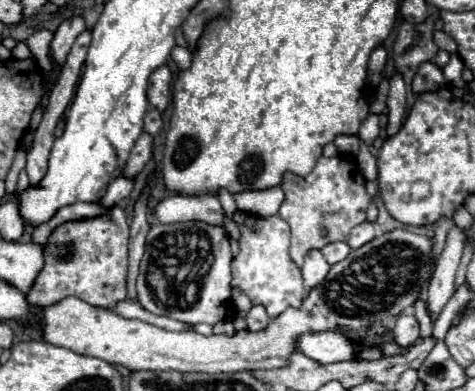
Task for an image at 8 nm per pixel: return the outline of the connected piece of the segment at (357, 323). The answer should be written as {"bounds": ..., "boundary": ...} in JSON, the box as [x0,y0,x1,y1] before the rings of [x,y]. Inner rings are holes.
{"bounds":[42,228,436,372],"boundary":[[[396,228],[382,236],[376,236],[368,244],[352,250],[348,258],[334,264],[326,276],[326,282],[318,284],[310,294],[304,298],[300,308],[286,308],[266,330],[250,332],[250,330],[236,330],[232,336],[228,334],[212,334],[202,336],[194,330],[190,332],[168,332],[154,324],[142,320],[128,320],[120,314],[104,308],[90,306],[80,298],[64,298],[58,304],[52,304],[44,310],[42,326],[44,326],[44,340],[62,348],[68,348],[76,354],[94,356],[110,364],[126,366],[128,370],[178,370],[178,372],[240,372],[240,370],[278,370],[278,366],[286,366],[290,354],[298,352],[298,340],[302,334],[308,332],[356,332],[380,322],[392,322],[402,310],[414,306],[418,300],[422,284],[426,284],[432,274],[436,262],[432,260],[434,242],[428,236],[412,234],[408,230]]]}

